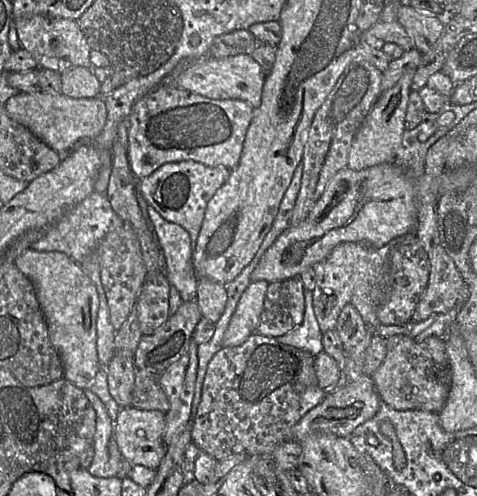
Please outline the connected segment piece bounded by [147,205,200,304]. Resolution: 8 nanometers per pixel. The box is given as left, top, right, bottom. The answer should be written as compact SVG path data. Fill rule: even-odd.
M149 205L147 213L152 231L164 257L165 274L170 285L179 292L182 304L195 300L200 278L196 275L191 260L194 242L183 227L166 221Z

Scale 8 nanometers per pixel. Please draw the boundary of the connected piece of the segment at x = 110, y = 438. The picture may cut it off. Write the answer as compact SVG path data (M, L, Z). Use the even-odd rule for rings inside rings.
M84 390L96 411L96 431L93 441L94 455L87 467L88 472L96 477L108 478L127 474L127 462L121 455L115 437L115 421L112 420L101 400L91 391Z

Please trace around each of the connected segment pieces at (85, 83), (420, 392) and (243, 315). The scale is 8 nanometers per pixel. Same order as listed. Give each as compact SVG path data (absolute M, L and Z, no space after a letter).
M73 67L61 74L61 92L70 98L95 98L100 96L101 82L91 68Z
M407 335L385 338L387 354L372 375L381 402L395 410L425 410L438 413L447 399L452 375L444 337L429 337L422 342Z
M266 281L251 282L244 291L225 332L223 347L240 346L256 333L269 284Z

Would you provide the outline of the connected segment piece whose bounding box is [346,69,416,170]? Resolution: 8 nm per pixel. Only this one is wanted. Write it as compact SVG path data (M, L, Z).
M416 69L408 71L392 89L381 94L354 137L348 154L347 168L362 170L393 161L406 130L405 115L415 71Z

